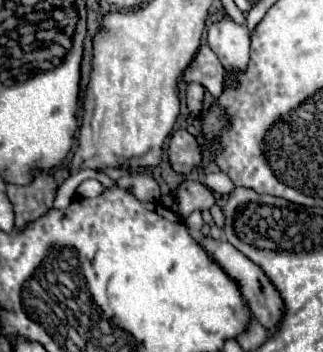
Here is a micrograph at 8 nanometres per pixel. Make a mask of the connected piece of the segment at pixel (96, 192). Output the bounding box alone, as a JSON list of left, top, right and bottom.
[76,180,100,198]

